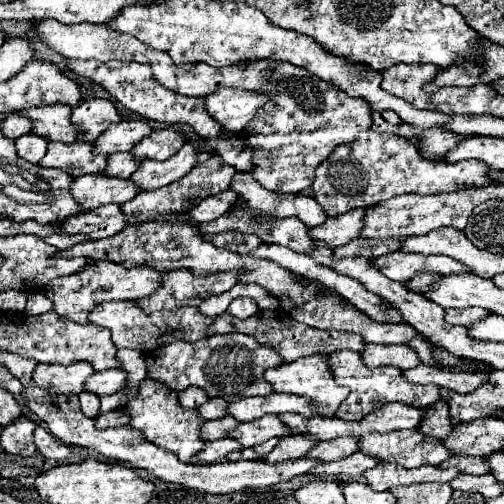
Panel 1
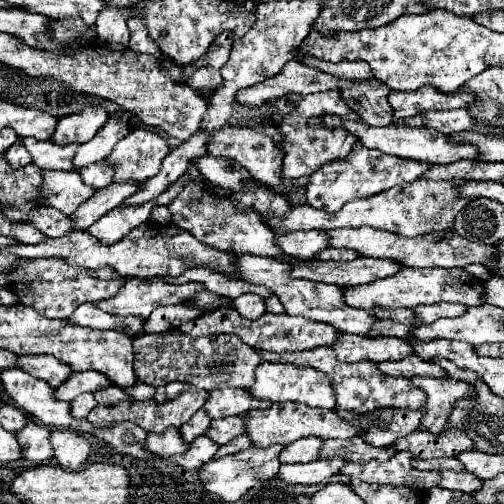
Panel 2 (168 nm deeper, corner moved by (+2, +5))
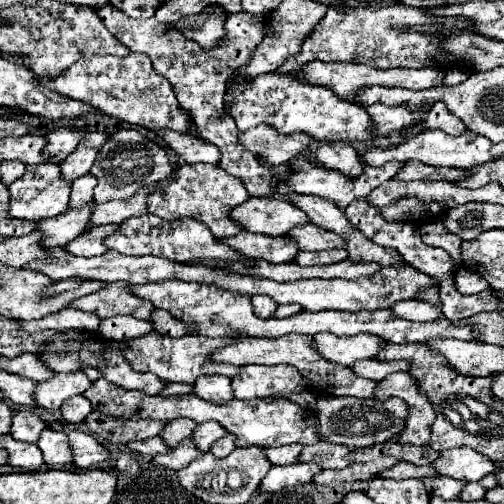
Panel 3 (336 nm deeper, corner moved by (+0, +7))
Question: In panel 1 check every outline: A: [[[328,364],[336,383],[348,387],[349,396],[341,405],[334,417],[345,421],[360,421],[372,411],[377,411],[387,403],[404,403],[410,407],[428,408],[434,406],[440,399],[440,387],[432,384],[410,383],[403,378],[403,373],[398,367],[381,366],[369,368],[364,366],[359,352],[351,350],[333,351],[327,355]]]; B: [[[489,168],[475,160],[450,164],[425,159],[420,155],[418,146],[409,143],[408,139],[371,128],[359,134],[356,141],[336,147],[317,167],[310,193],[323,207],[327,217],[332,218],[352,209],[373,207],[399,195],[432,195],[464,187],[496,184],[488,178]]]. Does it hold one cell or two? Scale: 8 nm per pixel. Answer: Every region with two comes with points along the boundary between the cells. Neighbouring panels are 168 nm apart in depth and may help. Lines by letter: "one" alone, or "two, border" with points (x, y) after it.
A: one
B: one

